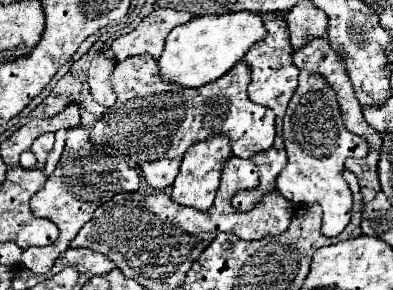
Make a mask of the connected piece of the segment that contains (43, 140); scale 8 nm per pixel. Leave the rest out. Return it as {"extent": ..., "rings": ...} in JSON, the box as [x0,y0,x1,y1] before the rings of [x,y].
{"extent":[31,133,55,165],"rings":[[[45,133],[45,135],[41,135],[41,137],[37,137],[37,139],[33,141],[31,151],[35,153],[39,165],[45,165],[45,159],[47,159],[49,151],[53,149],[53,141],[55,141],[55,135],[53,135],[53,133]]]}

